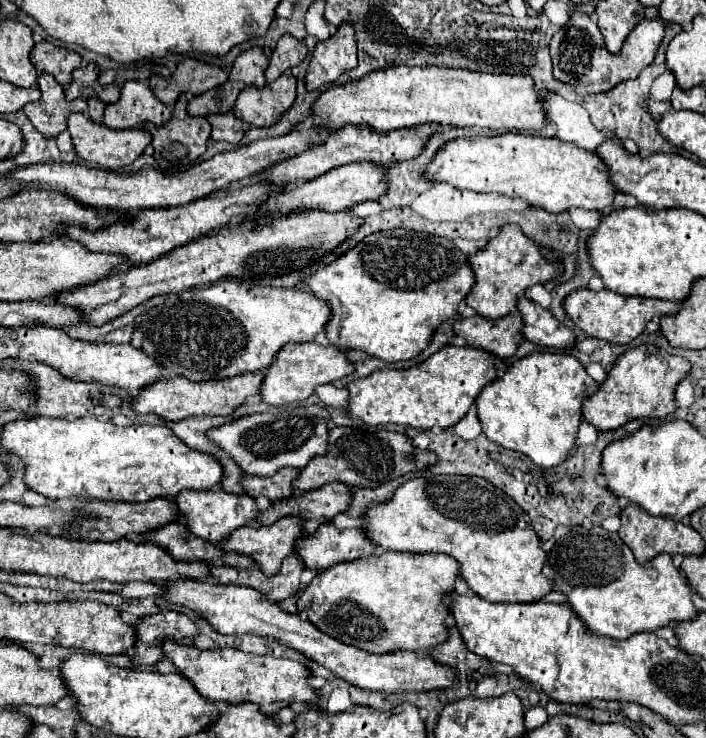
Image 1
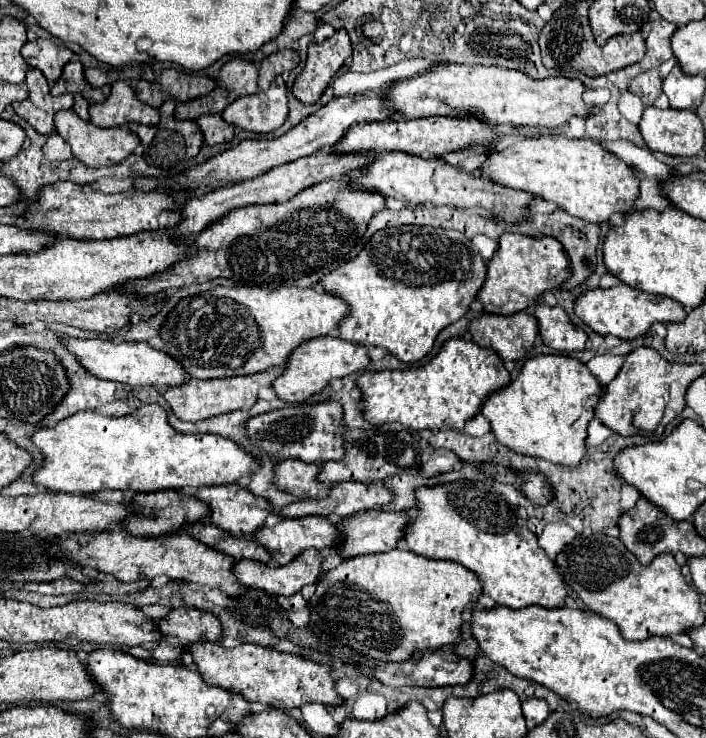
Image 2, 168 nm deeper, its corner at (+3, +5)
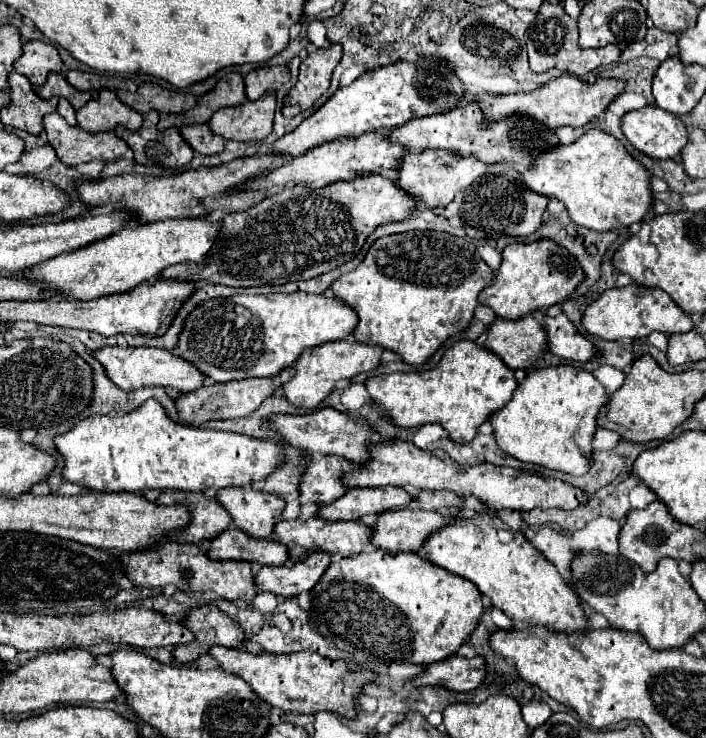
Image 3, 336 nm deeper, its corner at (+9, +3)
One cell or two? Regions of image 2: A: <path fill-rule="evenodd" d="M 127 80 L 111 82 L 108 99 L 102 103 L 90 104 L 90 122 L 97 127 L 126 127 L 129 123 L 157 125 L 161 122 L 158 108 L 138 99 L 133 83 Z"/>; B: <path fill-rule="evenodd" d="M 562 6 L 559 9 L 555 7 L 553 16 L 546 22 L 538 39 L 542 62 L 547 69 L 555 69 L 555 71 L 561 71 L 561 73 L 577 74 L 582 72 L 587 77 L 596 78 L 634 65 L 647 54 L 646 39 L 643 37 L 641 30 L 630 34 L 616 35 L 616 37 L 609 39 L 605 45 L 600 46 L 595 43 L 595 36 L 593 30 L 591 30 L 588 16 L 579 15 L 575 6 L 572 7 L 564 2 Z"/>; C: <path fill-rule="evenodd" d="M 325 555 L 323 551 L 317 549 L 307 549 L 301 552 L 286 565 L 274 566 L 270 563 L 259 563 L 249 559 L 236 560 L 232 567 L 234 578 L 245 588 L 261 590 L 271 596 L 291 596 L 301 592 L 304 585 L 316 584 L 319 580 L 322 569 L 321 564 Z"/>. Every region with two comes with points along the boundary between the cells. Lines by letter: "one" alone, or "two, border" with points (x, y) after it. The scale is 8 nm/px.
A: one
B: one
C: one

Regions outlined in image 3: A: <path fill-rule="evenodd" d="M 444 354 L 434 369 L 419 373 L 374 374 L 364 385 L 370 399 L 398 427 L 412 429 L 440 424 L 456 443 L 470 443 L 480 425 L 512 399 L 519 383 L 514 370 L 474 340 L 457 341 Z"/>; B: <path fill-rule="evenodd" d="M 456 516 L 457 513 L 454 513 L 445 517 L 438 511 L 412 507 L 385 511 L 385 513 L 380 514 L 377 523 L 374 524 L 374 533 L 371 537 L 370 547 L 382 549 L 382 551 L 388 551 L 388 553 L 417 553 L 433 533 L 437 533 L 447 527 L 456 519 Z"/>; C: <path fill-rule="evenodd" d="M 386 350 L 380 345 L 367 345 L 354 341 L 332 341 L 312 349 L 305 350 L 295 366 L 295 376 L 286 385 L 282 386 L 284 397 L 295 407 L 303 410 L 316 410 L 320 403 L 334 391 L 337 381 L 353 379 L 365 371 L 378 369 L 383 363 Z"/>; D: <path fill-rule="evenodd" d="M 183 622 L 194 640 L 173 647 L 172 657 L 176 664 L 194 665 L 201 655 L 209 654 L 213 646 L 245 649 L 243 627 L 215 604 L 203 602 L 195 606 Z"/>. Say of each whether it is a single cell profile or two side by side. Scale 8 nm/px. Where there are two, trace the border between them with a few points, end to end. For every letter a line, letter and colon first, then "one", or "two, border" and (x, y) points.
A: one
B: one
C: one
D: one

